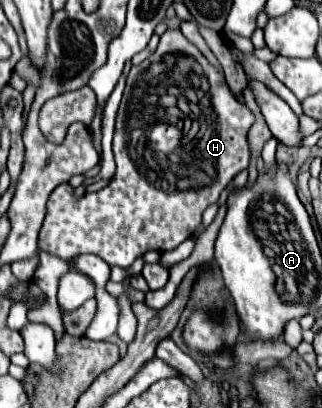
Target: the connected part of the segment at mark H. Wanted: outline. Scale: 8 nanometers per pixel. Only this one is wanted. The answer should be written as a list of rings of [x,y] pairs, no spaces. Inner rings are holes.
[[[167,30],[161,36],[157,50],[145,62],[133,66],[127,76],[113,136],[117,164],[113,180],[107,188],[87,192],[79,198],[71,184],[55,188],[47,202],[47,216],[39,232],[39,248],[69,262],[71,256],[89,252],[101,256],[107,264],[121,268],[129,268],[137,256],[149,250],[165,252],[177,248],[201,226],[203,210],[219,200],[223,188],[231,184],[237,172],[249,166],[247,132],[253,124],[255,114],[231,94],[223,74],[181,34],[181,30]],[[173,116],[183,120],[185,130],[171,124]]]

